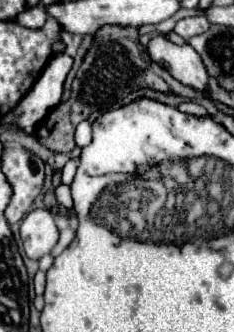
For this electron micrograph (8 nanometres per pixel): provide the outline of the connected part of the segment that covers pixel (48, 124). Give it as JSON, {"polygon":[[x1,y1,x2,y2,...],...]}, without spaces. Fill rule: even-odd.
{"polygon":[[105,25,95,33,93,45,87,51,77,75,75,75,75,83,71,87,71,97,63,103,59,103,57,107,53,107,47,117,43,119,43,123,35,129,35,137,39,139,41,145,45,145,47,149,55,151,55,153,69,153,75,147,73,135,75,135,75,127,87,119,91,113,101,113,101,111,111,111,123,105,123,99,143,87,161,91,161,93,175,93,187,99,195,99,201,97,197,91,193,91,191,87,185,87,183,83,179,83,177,79,173,79,169,75,167,69,159,67,159,75,151,71,151,59,147,57,145,49,141,47,139,39,137,39,137,31,133,27,119,27,119,25]]}

